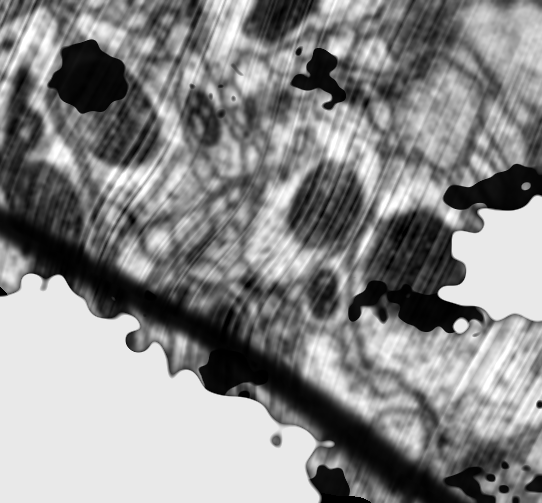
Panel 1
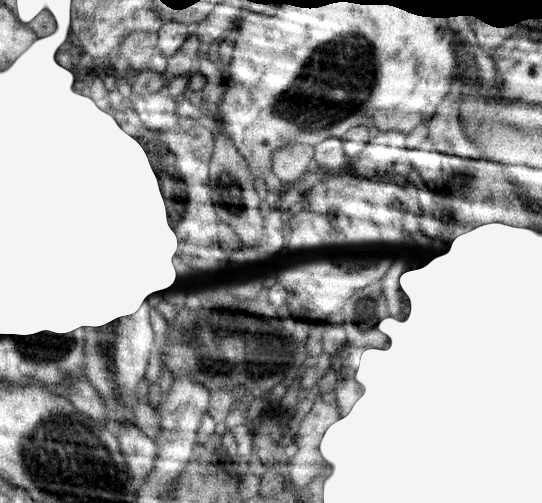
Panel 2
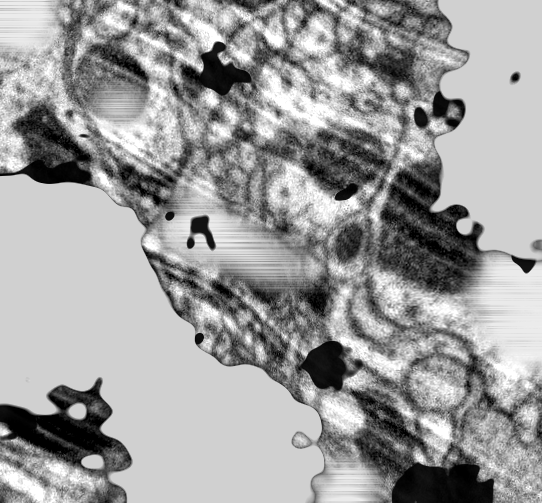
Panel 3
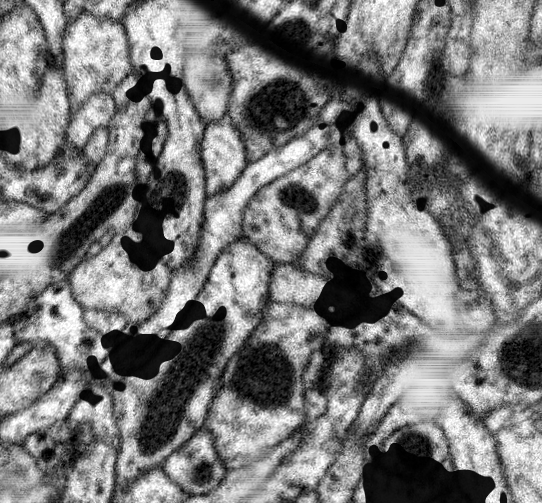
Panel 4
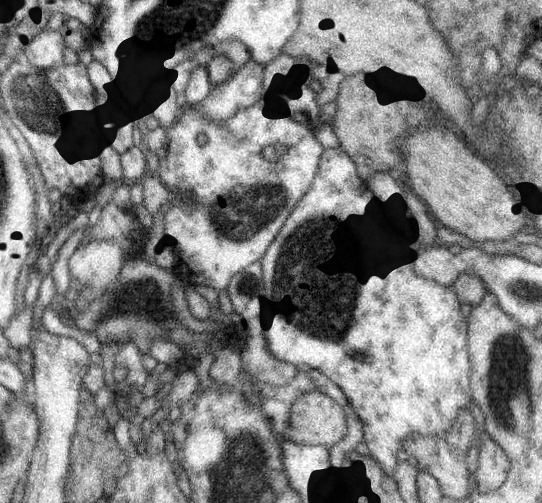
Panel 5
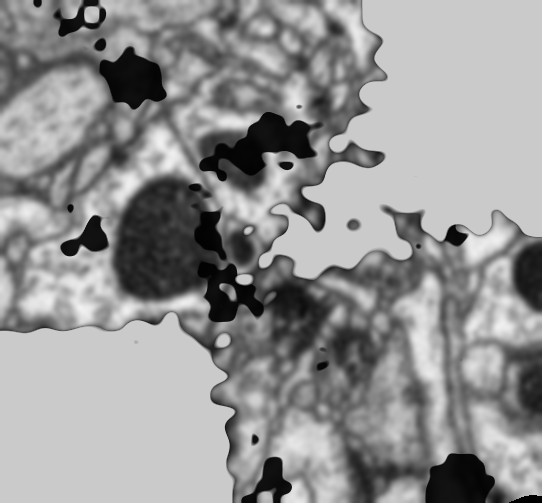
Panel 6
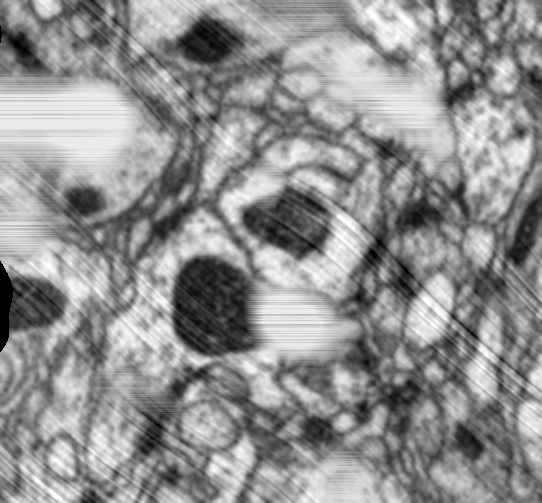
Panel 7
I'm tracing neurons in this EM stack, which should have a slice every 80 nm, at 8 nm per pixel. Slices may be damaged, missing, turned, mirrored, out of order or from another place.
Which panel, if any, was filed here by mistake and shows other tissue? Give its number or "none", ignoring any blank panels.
4

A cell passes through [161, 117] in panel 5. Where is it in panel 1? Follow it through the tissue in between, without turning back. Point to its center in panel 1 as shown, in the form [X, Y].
[251, 77]

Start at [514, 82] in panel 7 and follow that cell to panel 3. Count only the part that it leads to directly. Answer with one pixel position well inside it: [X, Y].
[115, 21]

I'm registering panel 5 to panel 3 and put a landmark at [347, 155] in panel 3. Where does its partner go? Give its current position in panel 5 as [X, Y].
[245, 212]

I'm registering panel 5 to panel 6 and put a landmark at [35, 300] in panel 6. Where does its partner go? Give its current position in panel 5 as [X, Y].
[439, 361]

